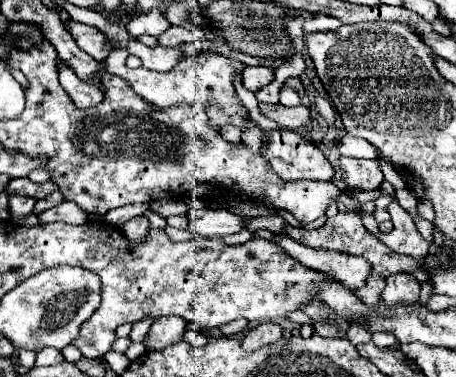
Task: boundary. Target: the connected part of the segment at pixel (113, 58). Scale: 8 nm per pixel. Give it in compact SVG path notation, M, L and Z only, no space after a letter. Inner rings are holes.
M126 48L112 49L106 60L105 69L108 73L130 82L130 88L140 98L144 98L148 104L152 104L154 108L166 110L170 106L176 106L182 102L186 102L186 104L210 102L210 106L206 108L208 118L210 118L210 128L220 130L226 124L232 124L242 132L248 128L248 108L242 104L242 100L238 98L238 94L234 90L236 72L242 74L242 70L246 68L246 62L226 58L226 56L210 52L210 50L202 50L194 56L182 56L170 72L152 72L142 66L136 70L130 70L130 68L126 68L126 51Z

